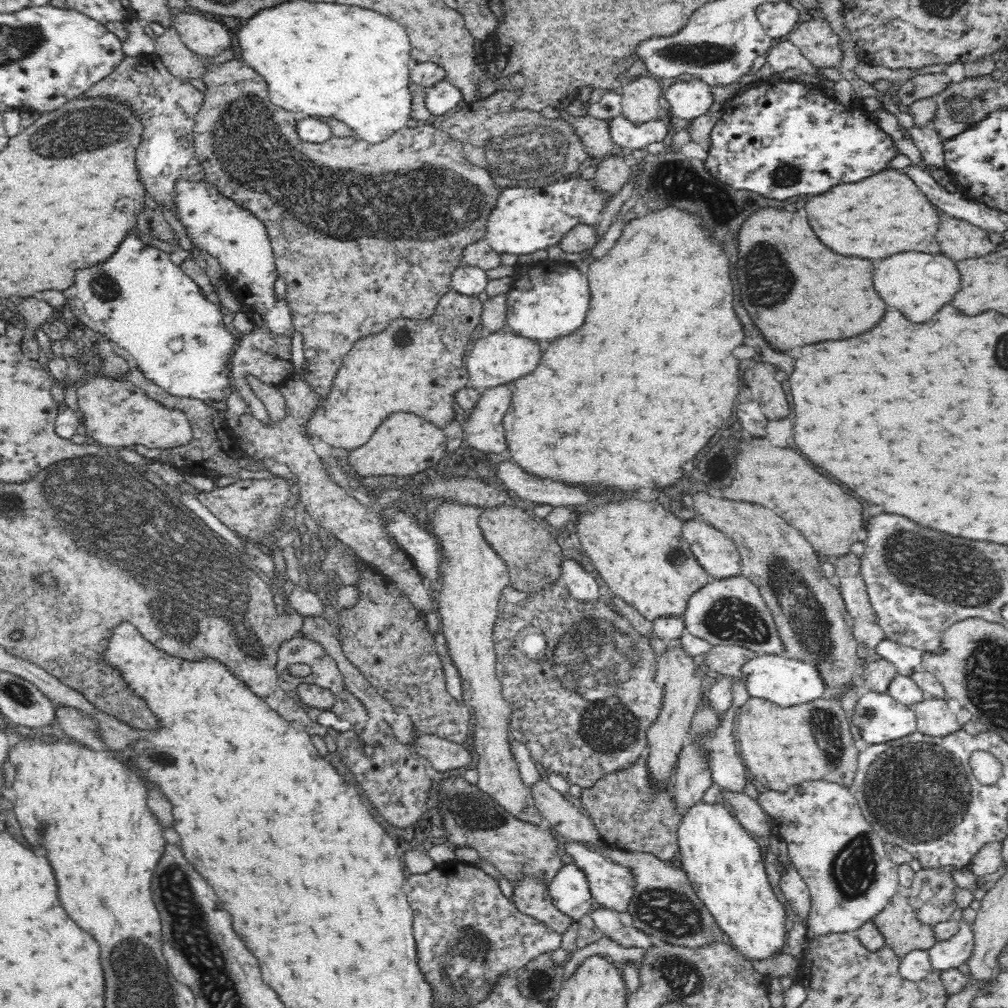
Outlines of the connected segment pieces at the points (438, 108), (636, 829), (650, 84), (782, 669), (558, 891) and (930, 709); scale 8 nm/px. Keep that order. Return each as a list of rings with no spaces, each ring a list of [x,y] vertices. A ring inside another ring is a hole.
[[[446,78],[425,88],[425,105],[432,115],[443,115],[464,100],[461,88]]]
[[[640,755],[630,766],[606,772],[594,784],[581,788],[579,799],[581,806],[590,814],[594,829],[604,844],[622,851],[650,853],[669,863],[679,851],[676,830],[681,818],[680,808],[673,794],[673,787],[671,786],[671,789],[668,787],[666,778],[653,776],[653,772],[649,769],[649,755]]]
[[[648,72],[623,82],[618,89],[621,112],[638,125],[665,118],[660,117],[663,112],[658,105],[658,98],[662,94],[660,87],[659,79]]]
[[[758,654],[741,668],[741,672],[748,674],[747,691],[751,697],[764,698],[779,707],[808,704],[826,696],[827,684],[818,665],[794,656]]]
[[[575,860],[562,864],[548,883],[556,908],[573,920],[578,921],[580,916],[592,911],[594,897],[590,883],[584,869]]]
[[[926,699],[909,706],[916,715],[916,728],[924,736],[938,738],[954,734],[959,728],[946,701]]]

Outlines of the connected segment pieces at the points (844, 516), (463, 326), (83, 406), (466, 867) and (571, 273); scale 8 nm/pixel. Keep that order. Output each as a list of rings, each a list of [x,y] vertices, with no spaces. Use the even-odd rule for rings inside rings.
[[[754,438],[754,440],[748,440],[748,442],[740,444],[736,462],[738,464],[736,464],[734,480],[732,480],[730,486],[724,488],[722,494],[726,498],[756,502],[756,504],[768,506],[770,510],[776,510],[778,516],[782,516],[792,528],[796,528],[814,546],[816,552],[820,552],[818,555],[843,557],[850,552],[852,544],[862,540],[860,538],[862,524],[864,524],[862,522],[862,504],[856,498],[852,498],[848,492],[844,492],[836,482],[818,474],[798,452],[788,450],[788,448],[774,448],[768,440]]]
[[[451,288],[438,300],[430,317],[420,320],[394,319],[382,332],[368,332],[360,336],[343,356],[331,391],[322,401],[326,406],[315,410],[316,416],[310,421],[311,434],[319,435],[321,440],[335,448],[354,449],[370,438],[386,414],[396,410],[413,412],[444,427],[455,411],[452,405],[454,394],[467,387],[469,376],[462,365],[463,355],[471,344],[467,343],[473,329],[481,324],[482,313],[483,302],[478,299],[478,293],[462,294]]]
[[[92,377],[77,388],[77,402],[82,414],[82,431],[92,436],[103,448],[132,447],[143,444],[149,448],[174,448],[190,442],[193,432],[183,410],[164,406],[148,396],[130,380],[115,381],[108,377]]]
[[[452,860],[437,864],[430,872],[411,874],[404,890],[410,896],[410,906],[414,910],[414,936],[422,972],[434,988],[436,1004],[448,1000],[466,1007],[476,1001],[485,1001],[490,984],[494,984],[501,973],[524,967],[534,956],[561,946],[561,936],[551,926],[522,912],[512,899],[502,894],[490,874],[472,863]]]
[[[546,259],[526,266],[509,288],[506,327],[522,336],[538,340],[543,345],[554,340],[554,338],[558,338],[558,336],[566,336],[566,334],[574,332],[584,322],[584,314],[586,314],[588,304],[590,304],[588,288],[587,276],[584,276],[573,265]]]

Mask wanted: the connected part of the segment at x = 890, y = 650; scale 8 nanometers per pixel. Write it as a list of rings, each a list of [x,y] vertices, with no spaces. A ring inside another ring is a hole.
[[[884,638],[876,644],[874,650],[882,659],[886,659],[892,663],[896,674],[910,677],[915,670],[920,669],[922,654],[920,649]]]

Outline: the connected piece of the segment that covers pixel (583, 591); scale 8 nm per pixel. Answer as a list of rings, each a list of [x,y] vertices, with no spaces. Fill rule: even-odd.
[[[564,558],[560,562],[560,581],[580,601],[599,599],[598,582],[576,558]]]

